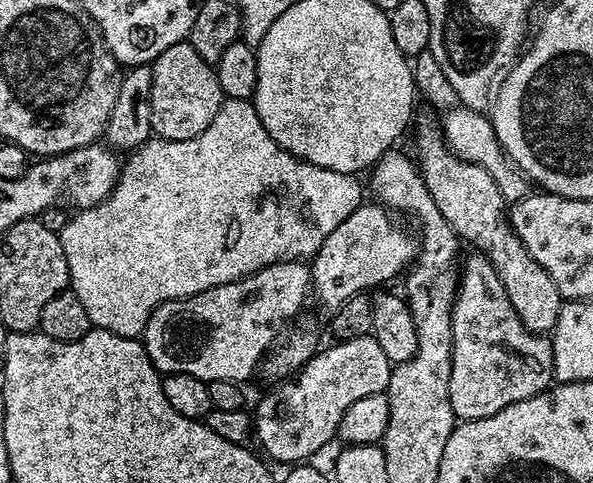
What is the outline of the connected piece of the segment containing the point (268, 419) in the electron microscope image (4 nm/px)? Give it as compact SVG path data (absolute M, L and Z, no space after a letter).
M373 335L339 340L331 345L331 348L323 347L315 352L314 357L303 368L299 368L290 379L275 383L271 387L274 389L259 402L258 409L253 409L253 439L258 439L259 446L263 448L261 451L267 457L270 455L272 459L286 464L285 466L309 461L310 456L320 446L338 436L338 423L344 418L352 402L360 402L360 398L368 398L368 394L385 392L390 381L391 369L380 350L380 342L376 342Z

